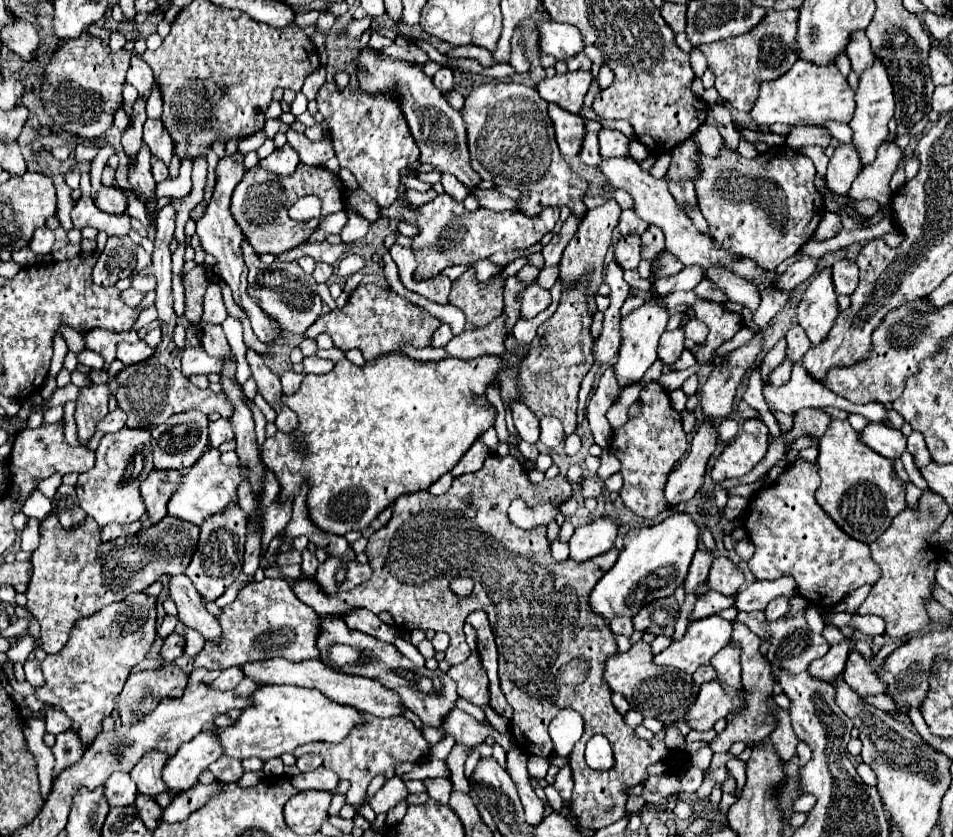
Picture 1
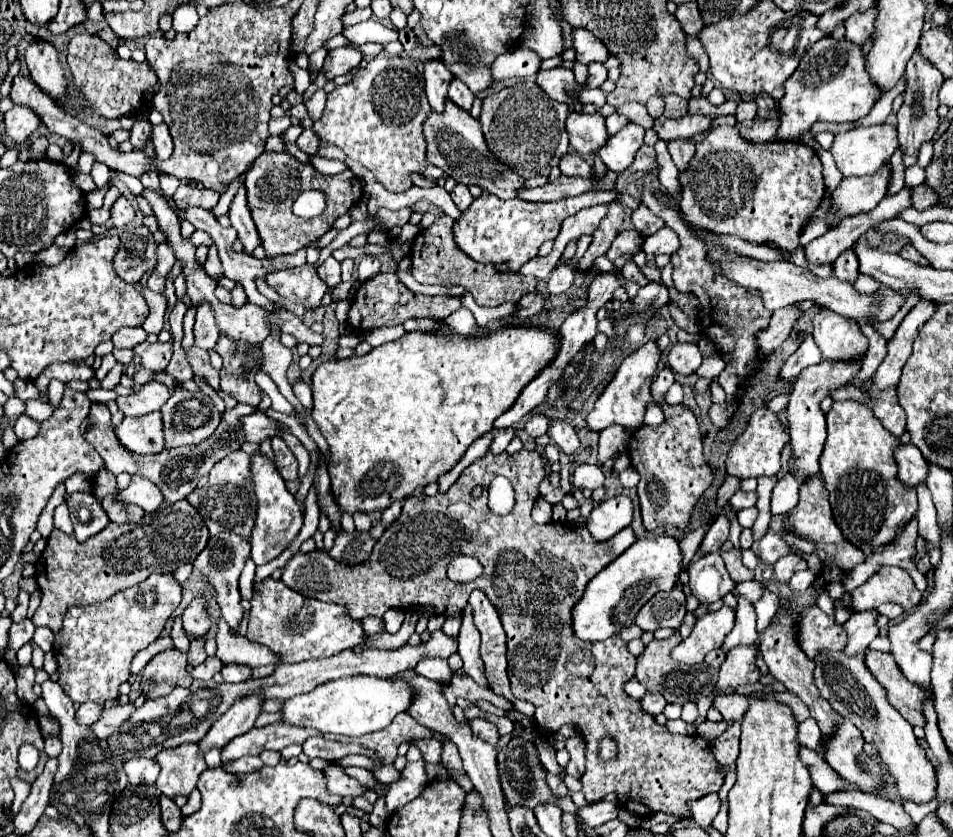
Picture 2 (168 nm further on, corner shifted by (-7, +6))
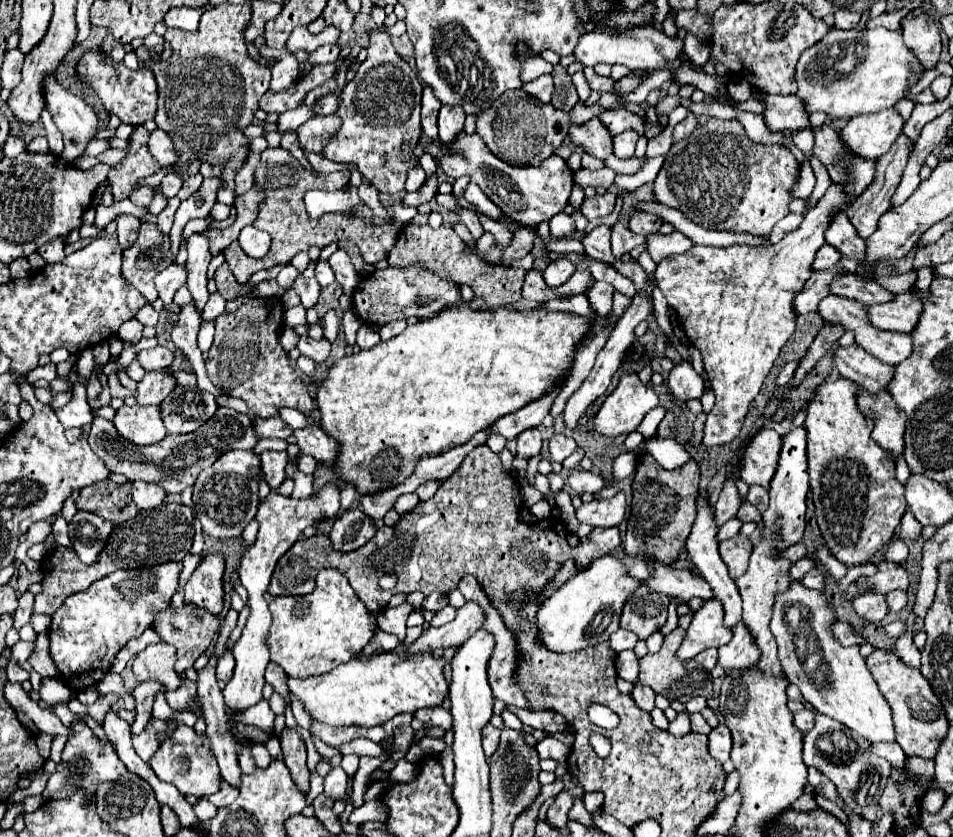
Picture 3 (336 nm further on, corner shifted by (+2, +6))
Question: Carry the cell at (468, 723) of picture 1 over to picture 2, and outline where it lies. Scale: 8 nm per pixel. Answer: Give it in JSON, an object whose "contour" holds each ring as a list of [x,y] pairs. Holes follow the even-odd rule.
{"contour":[[[474,718],[474,720],[470,720],[470,726],[472,726],[472,732],[474,732],[478,738],[482,738],[484,742],[488,742],[488,744],[492,744],[492,746],[498,744],[500,734],[498,734],[498,726],[496,726],[496,724],[492,724],[492,722],[484,720],[484,718]]]}

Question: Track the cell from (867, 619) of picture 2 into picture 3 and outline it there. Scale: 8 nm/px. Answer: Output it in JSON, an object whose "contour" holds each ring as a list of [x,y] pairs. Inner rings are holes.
{"contour":[[[865,594],[853,600],[855,614],[865,622],[879,622],[887,614],[887,604],[881,594]]]}

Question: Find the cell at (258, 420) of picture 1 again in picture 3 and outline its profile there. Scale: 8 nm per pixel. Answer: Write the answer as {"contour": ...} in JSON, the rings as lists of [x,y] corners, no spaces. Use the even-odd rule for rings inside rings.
{"contour":[[[193,234],[187,244],[187,288],[193,296],[193,304],[201,312],[201,308],[209,300],[207,292],[207,266],[211,262],[211,252],[209,252],[209,242],[201,234]]]}

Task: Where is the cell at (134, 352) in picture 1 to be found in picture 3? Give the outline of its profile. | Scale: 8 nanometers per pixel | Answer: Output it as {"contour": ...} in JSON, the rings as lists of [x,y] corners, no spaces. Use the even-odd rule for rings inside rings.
{"contour":[[[155,346],[155,348],[149,348],[149,350],[141,350],[137,354],[137,360],[139,364],[151,372],[151,370],[161,370],[161,368],[167,368],[171,366],[173,362],[173,352],[163,348],[163,346]]]}

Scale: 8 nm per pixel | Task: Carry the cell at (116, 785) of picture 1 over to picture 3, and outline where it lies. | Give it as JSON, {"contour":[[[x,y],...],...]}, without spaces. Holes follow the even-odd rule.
{"contour":[[[155,720],[151,730],[145,730],[145,732],[135,734],[135,736],[131,738],[135,752],[139,754],[139,758],[141,758],[143,762],[149,762],[149,760],[153,758],[153,754],[155,754],[157,746],[159,746],[159,744],[157,744],[157,740],[155,740],[155,734],[157,734],[159,730],[163,730],[163,726],[165,726],[165,722],[163,722],[163,720]]]}

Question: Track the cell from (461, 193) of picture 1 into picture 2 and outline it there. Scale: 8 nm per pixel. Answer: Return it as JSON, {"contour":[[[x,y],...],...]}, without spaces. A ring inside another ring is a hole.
{"contour":[[[456,184],[456,188],[452,190],[452,200],[454,200],[454,204],[458,206],[458,210],[466,210],[470,204],[472,204],[472,196],[470,196],[470,192],[468,192],[468,186],[464,186],[464,184]]]}

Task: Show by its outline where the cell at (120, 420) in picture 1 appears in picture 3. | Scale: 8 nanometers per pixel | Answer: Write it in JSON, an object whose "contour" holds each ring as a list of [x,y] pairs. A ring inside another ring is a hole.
{"contour":[[[147,372],[143,380],[137,384],[137,404],[151,406],[161,404],[161,400],[175,388],[175,380],[171,374],[163,372]]]}

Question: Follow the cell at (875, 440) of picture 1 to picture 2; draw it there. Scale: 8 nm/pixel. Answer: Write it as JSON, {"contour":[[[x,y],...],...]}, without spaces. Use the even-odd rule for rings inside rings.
{"contour":[[[900,444],[896,448],[896,462],[898,462],[898,480],[908,486],[916,488],[918,484],[926,482],[928,476],[928,462],[924,462],[920,450],[912,444]]]}

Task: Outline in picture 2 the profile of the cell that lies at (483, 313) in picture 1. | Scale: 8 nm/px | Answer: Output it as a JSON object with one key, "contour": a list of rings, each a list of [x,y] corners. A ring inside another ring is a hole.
{"contour":[[[440,216],[436,222],[422,230],[412,246],[410,246],[410,260],[412,260],[412,276],[422,284],[460,284],[464,286],[476,300],[478,306],[500,306],[502,302],[518,302],[524,294],[536,290],[536,278],[532,274],[520,272],[500,272],[492,264],[480,264],[462,254],[454,242],[452,234],[454,220],[450,216]]]}

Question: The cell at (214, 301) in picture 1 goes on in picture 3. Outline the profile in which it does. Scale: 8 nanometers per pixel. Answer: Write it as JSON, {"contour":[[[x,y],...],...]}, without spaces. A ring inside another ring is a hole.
{"contour":[[[219,292],[211,294],[207,306],[203,308],[203,320],[215,320],[215,318],[221,316],[223,312],[225,312],[225,298],[223,298]]]}

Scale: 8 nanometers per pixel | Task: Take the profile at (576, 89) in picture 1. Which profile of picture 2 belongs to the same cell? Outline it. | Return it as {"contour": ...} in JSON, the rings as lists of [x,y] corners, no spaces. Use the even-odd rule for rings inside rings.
{"contour":[[[552,68],[552,70],[540,70],[536,76],[536,84],[556,102],[566,102],[572,106],[572,100],[568,98],[568,92],[578,88],[574,80],[574,72],[566,68]]]}

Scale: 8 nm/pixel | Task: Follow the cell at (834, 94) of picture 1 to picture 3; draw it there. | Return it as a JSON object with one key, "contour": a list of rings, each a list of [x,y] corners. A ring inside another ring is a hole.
{"contour":[[[833,28],[827,32],[823,40],[819,40],[815,46],[807,48],[801,54],[797,68],[795,68],[795,84],[797,84],[795,96],[805,104],[807,114],[825,112],[831,118],[855,118],[861,114],[885,110],[893,106],[897,100],[901,100],[903,94],[907,94],[909,90],[909,82],[907,82],[909,68],[913,68],[915,72],[921,72],[923,66],[907,50],[901,34],[885,30],[885,28],[875,28],[875,30],[869,30],[869,28],[835,30]]]}

